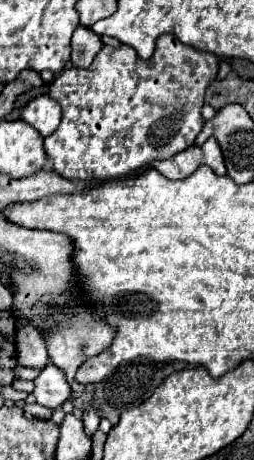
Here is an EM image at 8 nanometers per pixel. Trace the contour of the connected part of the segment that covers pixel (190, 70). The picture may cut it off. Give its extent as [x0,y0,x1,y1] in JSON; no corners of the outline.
[45,35,219,181]

